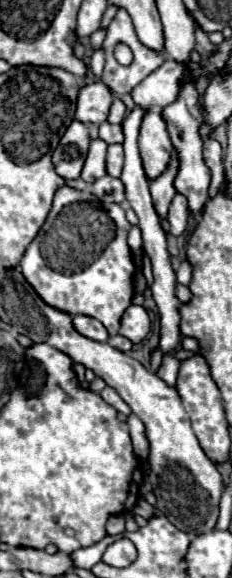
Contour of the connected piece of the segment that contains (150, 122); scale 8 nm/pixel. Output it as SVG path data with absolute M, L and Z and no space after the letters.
M147 110L141 122L139 134L139 150L143 158L143 168L149 180L157 178L169 164L173 142L167 134L167 124L163 122L161 112Z

